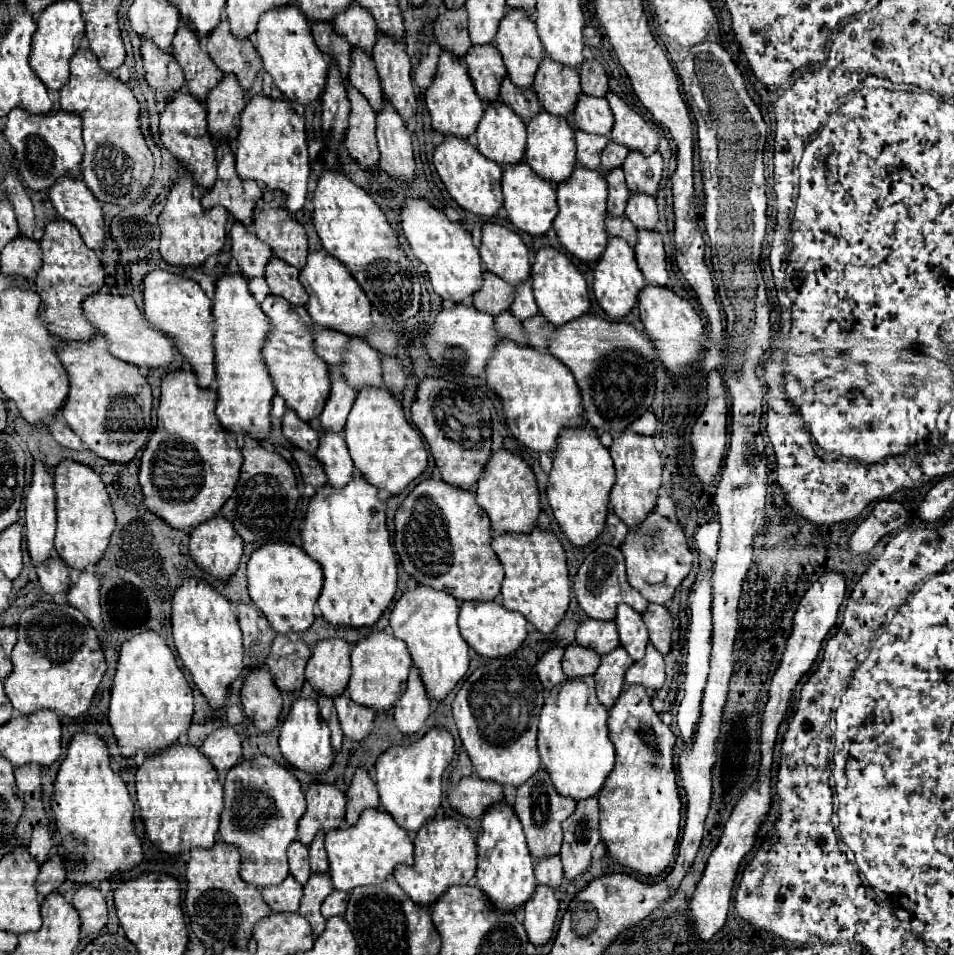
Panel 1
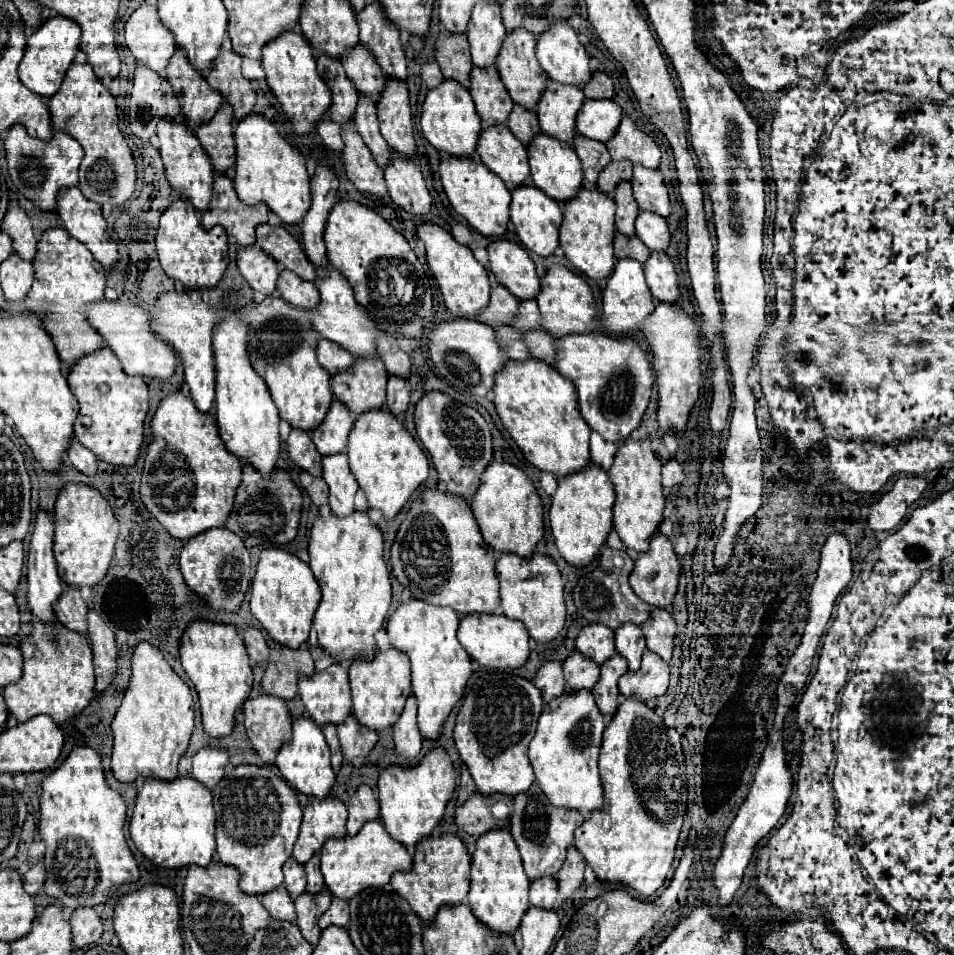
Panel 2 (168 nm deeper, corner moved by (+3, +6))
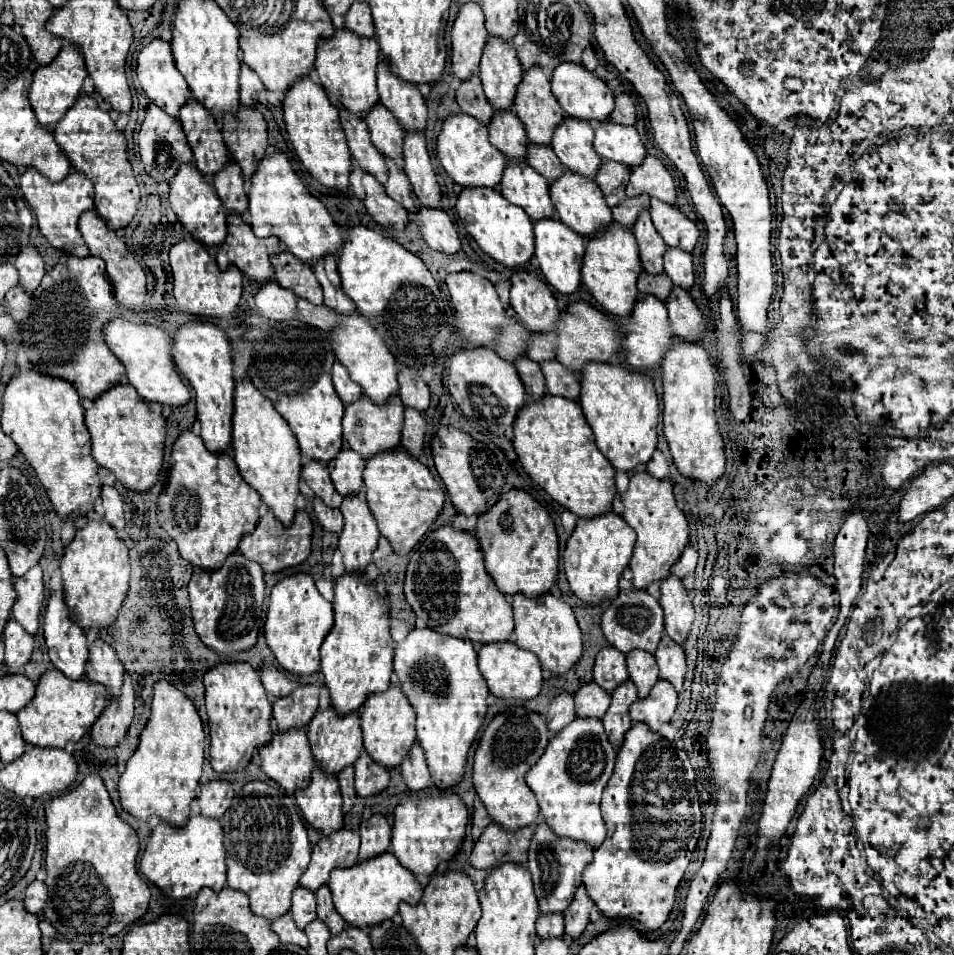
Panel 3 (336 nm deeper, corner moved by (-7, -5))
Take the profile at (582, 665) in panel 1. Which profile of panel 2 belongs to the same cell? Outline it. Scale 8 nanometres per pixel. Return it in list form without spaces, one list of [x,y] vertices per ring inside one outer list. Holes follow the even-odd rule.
[[[573,651],[565,663],[563,663],[563,673],[565,673],[565,689],[567,693],[575,693],[581,689],[593,689],[593,685],[599,681],[599,665],[593,663],[591,659],[583,657],[581,653]]]

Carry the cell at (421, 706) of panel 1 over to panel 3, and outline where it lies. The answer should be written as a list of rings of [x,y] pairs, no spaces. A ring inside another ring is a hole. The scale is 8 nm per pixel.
[[[415,742],[411,746],[411,752],[401,762],[401,774],[403,774],[403,780],[409,790],[423,790],[423,788],[431,786],[431,774],[429,774],[427,760],[425,760],[425,754],[423,754],[423,748],[419,746],[419,742]]]

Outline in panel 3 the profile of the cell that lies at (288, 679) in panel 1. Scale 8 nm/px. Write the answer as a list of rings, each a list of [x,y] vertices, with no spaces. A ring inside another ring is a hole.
[[[299,684],[289,696],[275,698],[273,718],[277,730],[303,728],[315,716],[317,704],[319,704],[319,686],[315,684]]]

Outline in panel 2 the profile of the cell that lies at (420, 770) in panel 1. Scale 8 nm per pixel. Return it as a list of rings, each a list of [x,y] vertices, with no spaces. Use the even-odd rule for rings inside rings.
[[[433,749],[425,759],[411,769],[387,767],[379,777],[379,805],[381,823],[387,833],[405,847],[415,847],[421,839],[429,837],[445,815],[445,805],[455,793],[457,781],[449,755],[443,749]]]

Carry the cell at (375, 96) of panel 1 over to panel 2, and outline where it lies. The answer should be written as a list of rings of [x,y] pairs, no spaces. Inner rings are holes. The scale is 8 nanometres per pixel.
[[[359,97],[359,105],[355,113],[355,127],[357,127],[357,133],[363,137],[365,145],[371,149],[377,165],[385,169],[385,161],[389,161],[391,147],[385,143],[383,135],[379,133],[377,109],[367,97]]]

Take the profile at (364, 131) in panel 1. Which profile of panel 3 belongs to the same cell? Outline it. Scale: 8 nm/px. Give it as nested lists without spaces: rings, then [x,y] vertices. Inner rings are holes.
[[[365,172],[363,176],[363,188],[365,188],[365,198],[363,204],[367,208],[367,212],[373,216],[375,222],[385,224],[385,226],[397,226],[397,230],[403,230],[407,220],[407,210],[397,204],[383,188],[383,184],[379,180],[375,180],[375,176],[369,176]]]

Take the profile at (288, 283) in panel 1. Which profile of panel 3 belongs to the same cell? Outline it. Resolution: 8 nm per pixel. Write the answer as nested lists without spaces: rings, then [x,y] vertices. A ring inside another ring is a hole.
[[[299,298],[297,300],[297,320],[311,324],[319,330],[331,330],[341,322],[341,316],[337,312],[333,312],[331,308],[327,308],[325,304],[315,306],[309,300]]]

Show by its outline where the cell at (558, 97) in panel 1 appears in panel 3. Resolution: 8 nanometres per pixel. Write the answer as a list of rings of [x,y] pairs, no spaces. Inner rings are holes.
[[[571,116],[555,128],[551,146],[563,166],[587,178],[593,178],[601,166],[601,158],[593,150],[593,128],[587,120],[575,120]]]

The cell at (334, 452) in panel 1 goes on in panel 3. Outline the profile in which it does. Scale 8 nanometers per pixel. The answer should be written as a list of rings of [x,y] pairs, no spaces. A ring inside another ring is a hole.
[[[361,494],[343,496],[339,510],[345,518],[343,530],[339,532],[343,564],[347,570],[365,570],[379,538],[375,518]]]

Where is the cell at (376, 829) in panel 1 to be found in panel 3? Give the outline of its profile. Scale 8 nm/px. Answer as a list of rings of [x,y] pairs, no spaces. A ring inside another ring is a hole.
[[[383,852],[351,868],[335,868],[329,878],[329,888],[333,894],[333,904],[343,920],[359,928],[367,928],[371,924],[379,924],[379,920],[393,918],[399,902],[417,904],[423,894],[415,874],[411,874],[391,852]]]

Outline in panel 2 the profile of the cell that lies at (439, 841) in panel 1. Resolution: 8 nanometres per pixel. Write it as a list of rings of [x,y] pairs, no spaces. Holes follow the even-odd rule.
[[[441,835],[441,837],[427,837],[415,847],[413,855],[413,869],[411,873],[394,873],[390,879],[391,887],[397,895],[409,901],[411,909],[421,917],[425,925],[435,921],[437,911],[443,905],[459,905],[469,893],[469,867],[471,857],[455,835]]]

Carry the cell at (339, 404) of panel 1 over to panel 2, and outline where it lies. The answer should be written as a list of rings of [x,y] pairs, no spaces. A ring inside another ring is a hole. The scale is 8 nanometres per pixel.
[[[333,401],[325,421],[319,425],[319,429],[311,431],[311,439],[323,457],[345,453],[351,427],[353,427],[353,417],[347,413],[345,407],[341,407],[339,401]]]

